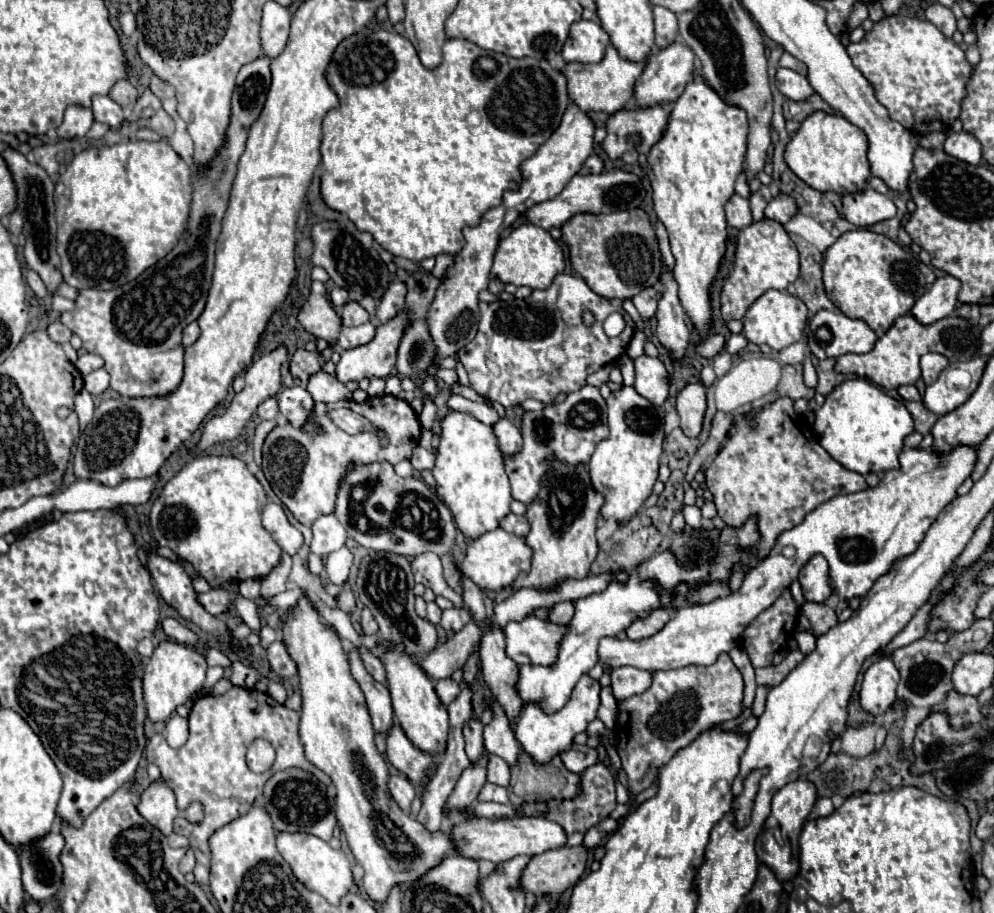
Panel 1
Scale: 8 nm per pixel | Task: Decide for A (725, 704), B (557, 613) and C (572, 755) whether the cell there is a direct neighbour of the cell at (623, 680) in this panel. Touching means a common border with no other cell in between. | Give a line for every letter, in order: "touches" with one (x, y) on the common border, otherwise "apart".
A: touches (638, 693)
B: apart
C: apart

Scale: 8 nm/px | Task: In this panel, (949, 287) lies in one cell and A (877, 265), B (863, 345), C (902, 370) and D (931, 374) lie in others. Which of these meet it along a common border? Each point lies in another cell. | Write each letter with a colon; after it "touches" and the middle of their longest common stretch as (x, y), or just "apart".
A: touches (918, 299)
B: apart
C: touches (930, 323)
D: apart

